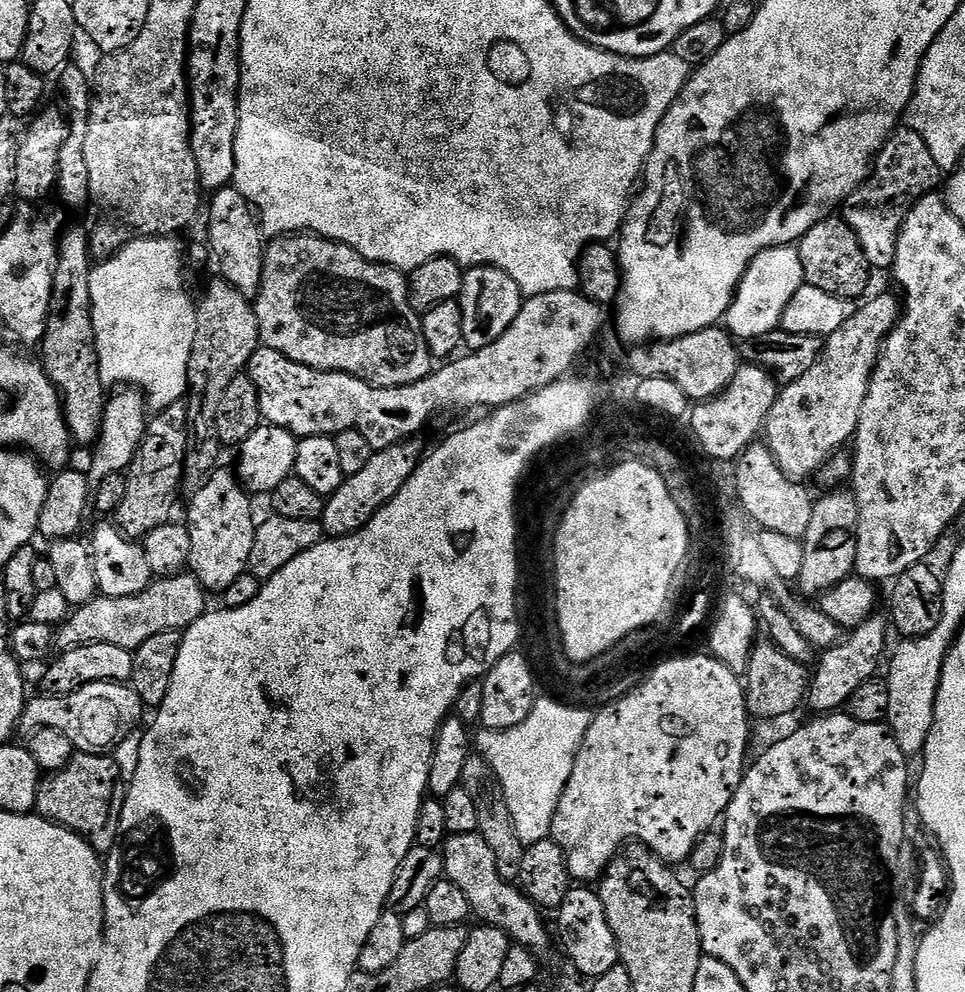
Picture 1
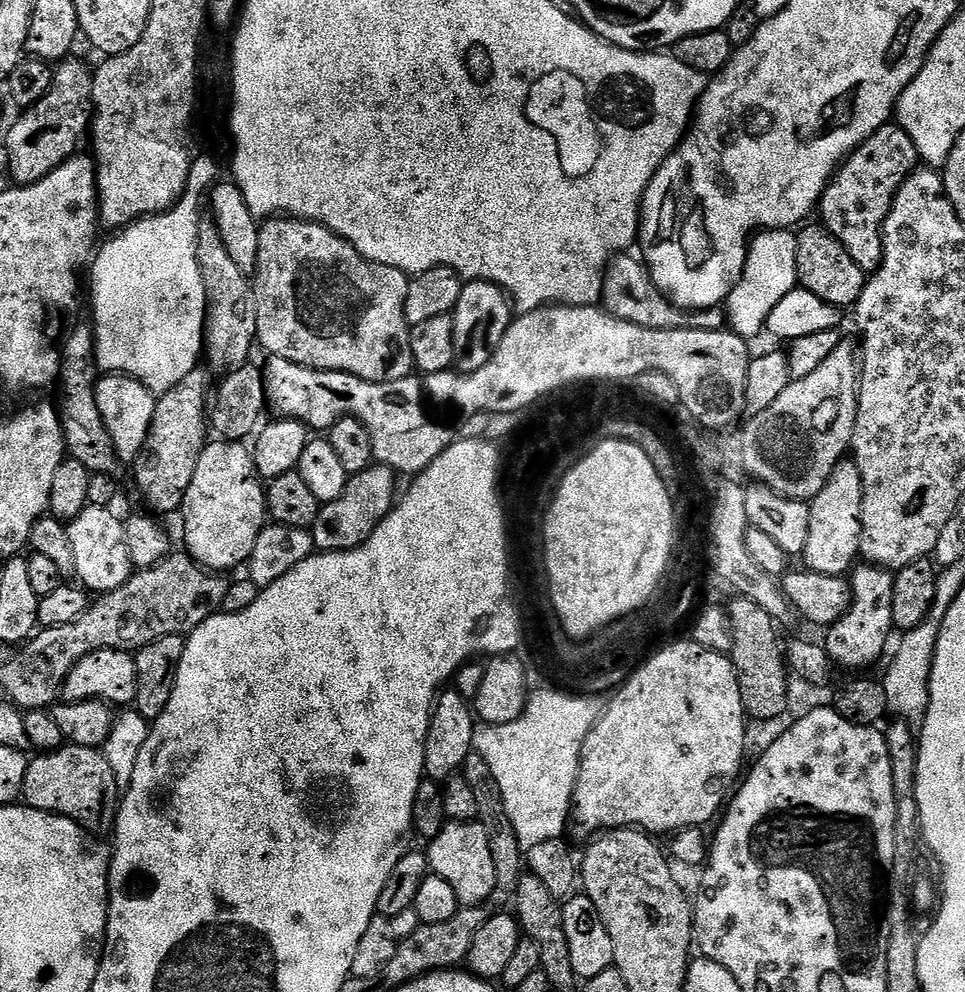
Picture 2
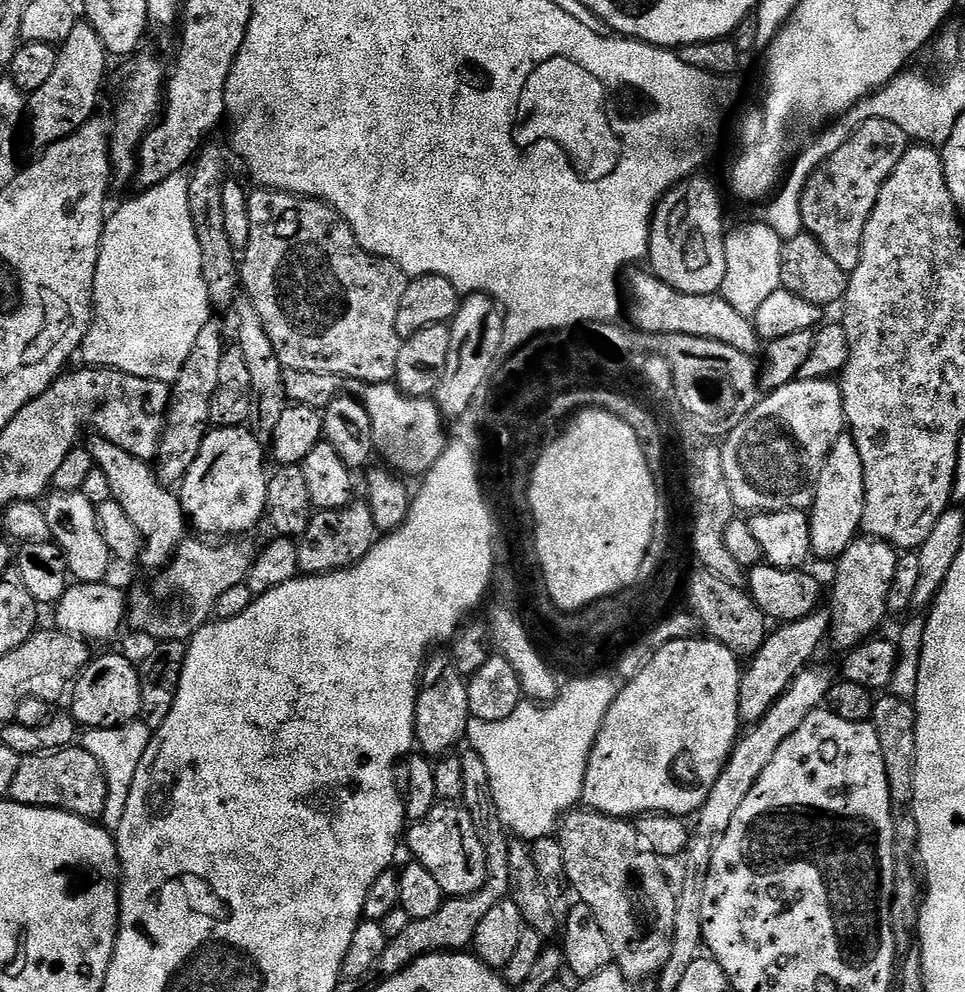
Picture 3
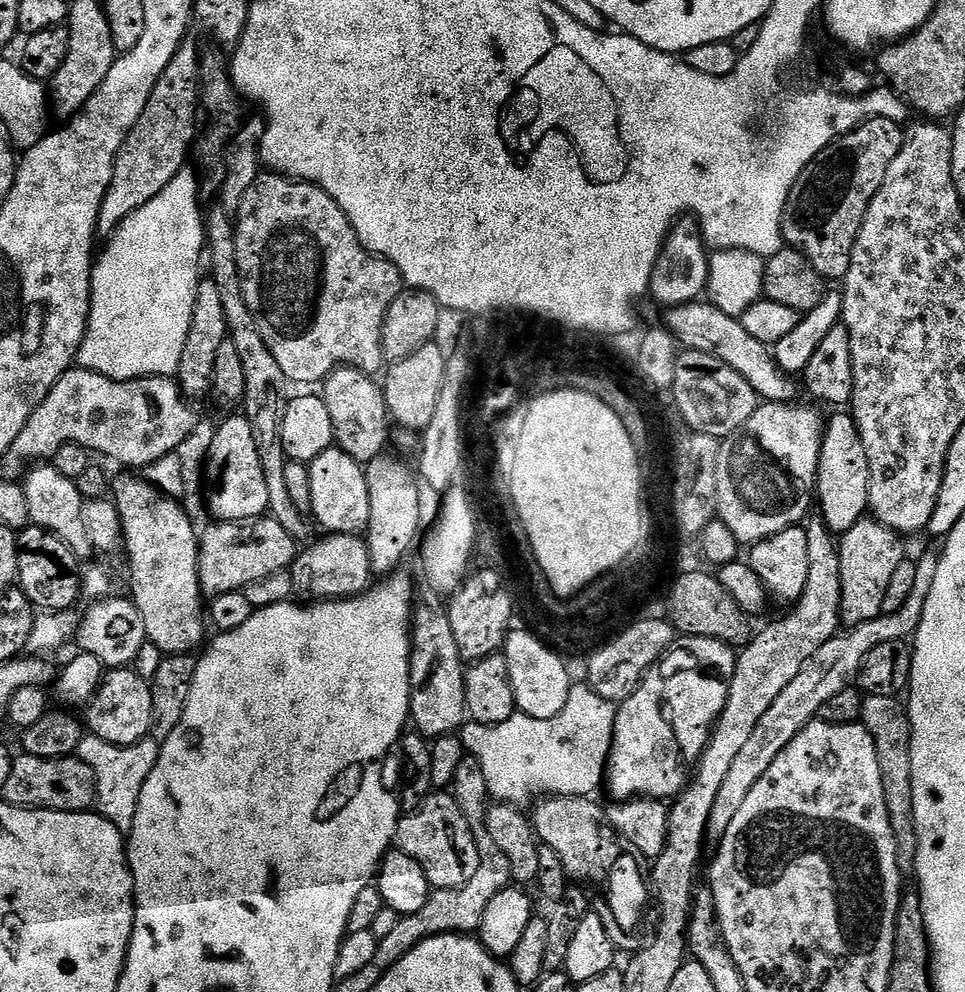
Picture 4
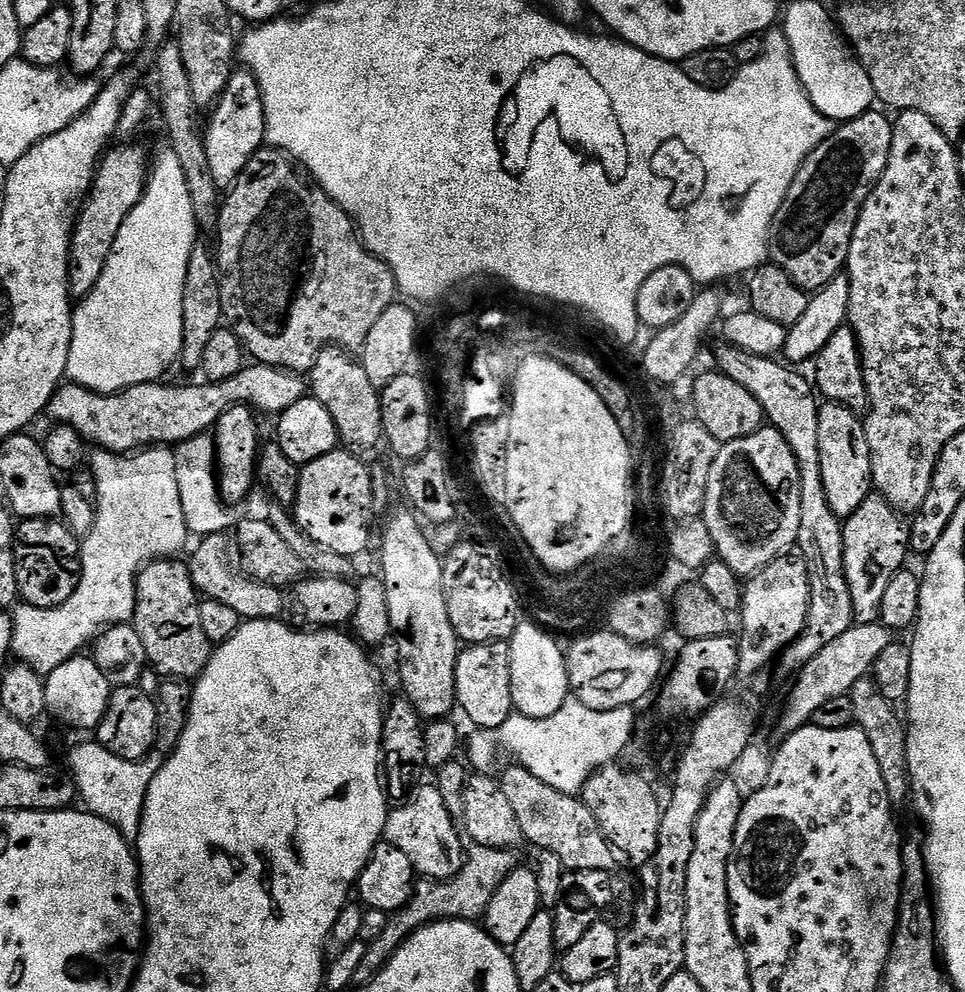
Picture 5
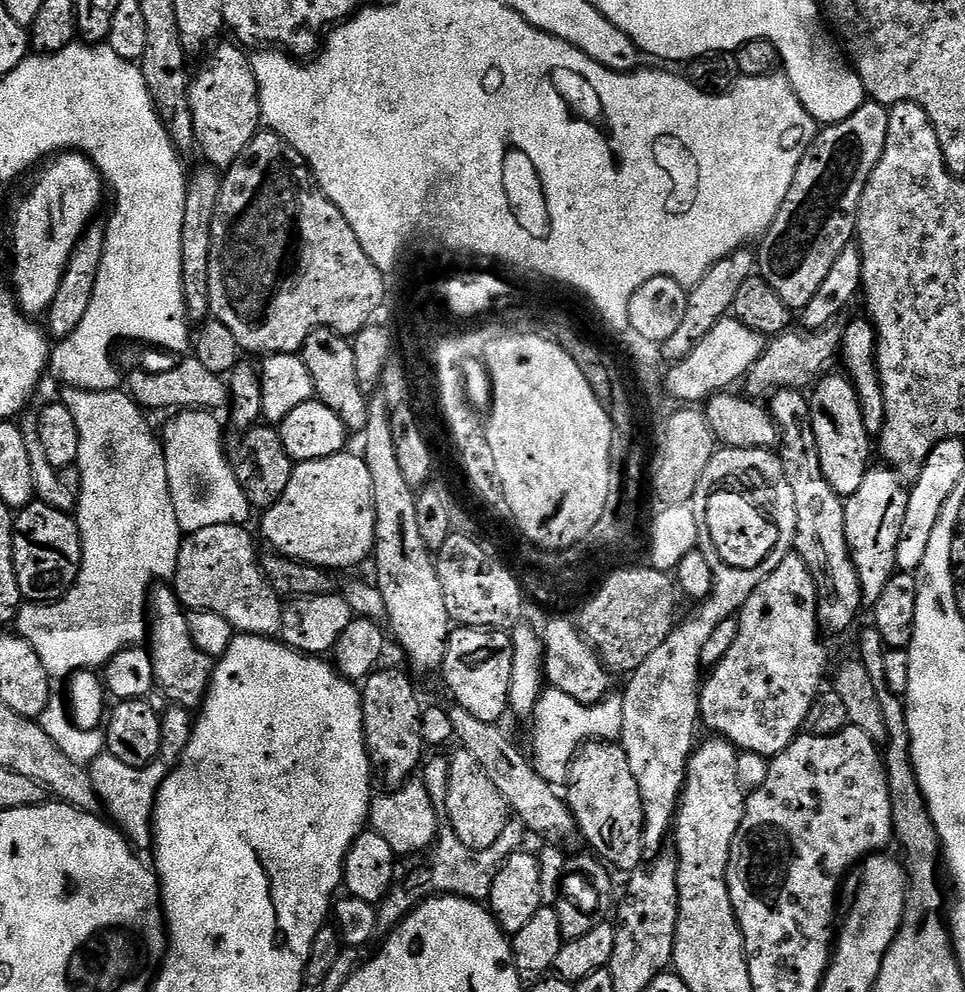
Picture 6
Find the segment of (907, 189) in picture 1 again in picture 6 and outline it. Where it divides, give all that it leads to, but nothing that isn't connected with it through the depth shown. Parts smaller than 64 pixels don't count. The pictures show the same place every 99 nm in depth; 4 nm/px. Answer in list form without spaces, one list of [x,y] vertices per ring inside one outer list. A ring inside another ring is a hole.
[[[866,102],[861,108],[854,110],[850,118],[817,131],[794,174],[794,182],[790,182],[786,202],[782,202],[774,222],[759,241],[758,275],[776,291],[778,298],[782,298],[788,308],[803,310],[806,302],[814,298],[818,286],[826,282],[826,274],[830,274],[830,266],[834,266],[838,254],[842,254],[842,250],[846,250],[846,246],[853,243],[856,234],[856,211],[862,202],[862,190],[874,166],[878,166],[886,146],[888,113],[889,109],[885,105]]]

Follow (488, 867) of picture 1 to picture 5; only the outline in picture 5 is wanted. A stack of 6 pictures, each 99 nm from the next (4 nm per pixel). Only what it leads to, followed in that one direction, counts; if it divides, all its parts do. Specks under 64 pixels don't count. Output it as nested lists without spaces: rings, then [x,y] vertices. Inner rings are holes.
[[[424,782],[415,789],[414,795],[389,811],[384,827],[383,839],[390,846],[398,846],[406,858],[410,858],[410,866],[417,877],[429,880],[448,880],[456,876],[466,859],[466,844],[460,841],[461,829],[452,821],[453,809],[446,806],[440,789],[435,783]]]

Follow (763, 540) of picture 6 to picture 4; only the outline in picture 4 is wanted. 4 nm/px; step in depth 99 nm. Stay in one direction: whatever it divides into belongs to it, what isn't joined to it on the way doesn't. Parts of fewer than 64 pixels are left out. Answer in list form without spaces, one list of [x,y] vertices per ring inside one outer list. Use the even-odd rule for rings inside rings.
[[[761,403],[755,414],[744,423],[739,432],[735,433],[733,440],[728,438],[720,440],[716,475],[718,478],[716,515],[719,520],[726,522],[726,526],[730,526],[730,534],[734,534],[734,538],[741,546],[751,546],[782,530],[799,525],[809,515],[808,507],[811,504],[813,507],[826,420],[814,409],[800,403]]]

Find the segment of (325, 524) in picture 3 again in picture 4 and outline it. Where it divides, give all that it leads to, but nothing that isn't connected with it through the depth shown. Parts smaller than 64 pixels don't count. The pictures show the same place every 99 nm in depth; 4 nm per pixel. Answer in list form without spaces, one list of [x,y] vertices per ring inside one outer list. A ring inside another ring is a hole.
[[[334,532],[321,537],[321,540],[313,539],[307,545],[309,548],[305,552],[303,549],[292,563],[293,593],[305,601],[319,602],[351,598],[365,591],[374,580],[365,537],[351,532]]]

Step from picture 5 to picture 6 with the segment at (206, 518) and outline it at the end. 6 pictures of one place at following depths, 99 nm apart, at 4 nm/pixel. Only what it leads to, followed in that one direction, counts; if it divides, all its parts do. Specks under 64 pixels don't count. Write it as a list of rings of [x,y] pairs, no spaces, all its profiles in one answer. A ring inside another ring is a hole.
[[[185,409],[179,411],[160,434],[161,443],[164,445],[166,458],[167,485],[170,486],[171,502],[177,515],[181,533],[188,535],[204,530],[209,526],[218,525],[247,525],[249,523],[252,507],[241,483],[238,482],[236,470],[224,452],[222,440],[222,424],[215,417],[215,413],[203,409]]]

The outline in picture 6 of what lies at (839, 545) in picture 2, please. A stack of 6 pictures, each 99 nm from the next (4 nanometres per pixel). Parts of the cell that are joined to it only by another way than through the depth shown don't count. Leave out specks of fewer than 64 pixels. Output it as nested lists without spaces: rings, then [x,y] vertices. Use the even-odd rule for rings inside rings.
[[[825,375],[810,392],[814,438],[818,438],[818,458],[822,458],[822,474],[826,474],[826,482],[830,482],[840,497],[847,498],[858,491],[858,486],[862,486],[862,478],[866,478],[868,473],[870,437],[862,422],[856,387],[847,375],[832,375]]]

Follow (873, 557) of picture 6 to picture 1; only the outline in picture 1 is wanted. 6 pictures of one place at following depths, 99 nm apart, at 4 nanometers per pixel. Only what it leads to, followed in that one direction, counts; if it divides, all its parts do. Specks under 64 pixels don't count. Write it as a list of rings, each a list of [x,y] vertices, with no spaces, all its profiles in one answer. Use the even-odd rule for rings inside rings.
[[[874,614],[866,622],[862,622],[862,626],[851,629],[834,647],[823,649],[819,653],[820,661],[816,666],[814,664],[814,671],[811,673],[807,707],[812,707],[816,714],[832,714],[843,709],[850,694],[854,694],[854,690],[858,690],[862,682],[873,679],[879,673],[876,672],[879,668],[881,671],[882,661],[886,656],[884,643],[888,640],[888,632],[890,633],[889,621],[885,617],[883,620],[880,614]]]

